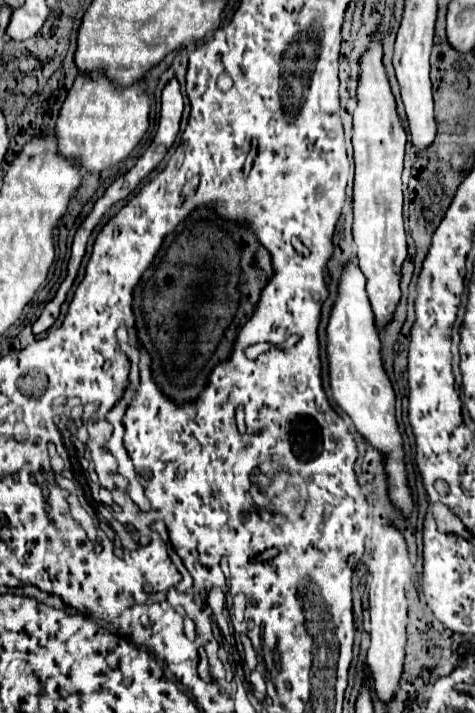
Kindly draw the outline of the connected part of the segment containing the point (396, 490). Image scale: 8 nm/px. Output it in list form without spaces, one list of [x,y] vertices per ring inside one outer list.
[[[348,260],[342,266],[338,296],[332,304],[328,326],[326,326],[326,354],[328,354],[328,378],[330,390],[336,404],[352,418],[356,430],[368,438],[378,450],[386,454],[386,470],[390,482],[390,498],[392,502],[408,516],[412,512],[412,496],[406,486],[406,468],[404,468],[404,450],[402,436],[394,418],[396,396],[382,368],[380,356],[380,340],[376,332],[376,322],[372,314],[372,306],[368,302],[364,290],[364,274],[354,260]]]

